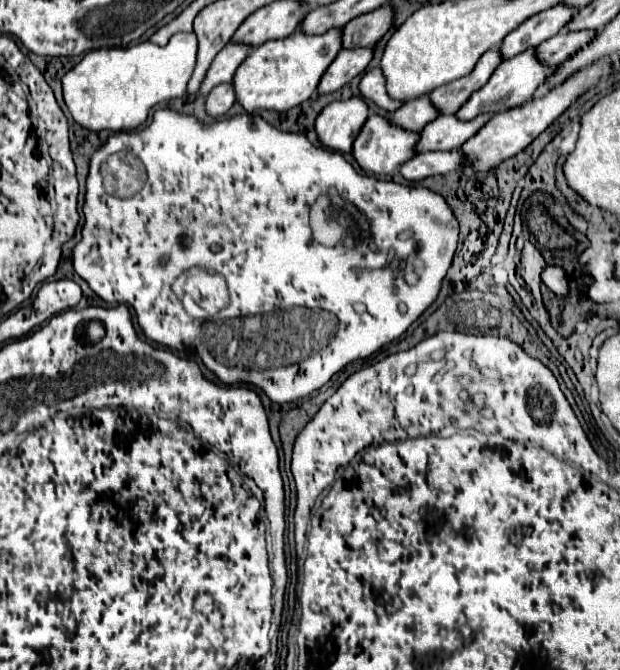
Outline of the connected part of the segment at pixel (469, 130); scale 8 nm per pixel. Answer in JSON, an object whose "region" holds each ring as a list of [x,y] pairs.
{"region":[[[481,114],[469,122],[459,120],[457,116],[441,116],[435,118],[435,122],[429,122],[419,132],[419,142],[415,146],[415,152],[427,152],[427,150],[453,150],[459,148],[463,142],[467,142],[471,136],[477,134],[477,130],[491,118],[491,114]]]}

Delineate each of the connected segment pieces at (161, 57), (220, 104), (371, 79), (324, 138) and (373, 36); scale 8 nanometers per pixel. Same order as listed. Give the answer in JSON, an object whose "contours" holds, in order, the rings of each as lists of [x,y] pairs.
{"contours":[[[[185,32],[173,34],[165,46],[157,46],[153,42],[141,42],[125,50],[123,48],[97,48],[93,52],[87,52],[85,58],[63,76],[61,82],[63,82],[65,106],[71,112],[73,120],[91,132],[135,130],[147,120],[149,110],[155,104],[173,100],[185,94],[187,80],[191,78],[191,72],[195,68],[195,56],[197,56],[197,38],[195,34],[185,34]]],[[[219,84],[215,86],[215,90],[209,92],[207,100],[205,100],[205,110],[211,118],[221,118],[227,114],[227,110],[233,106],[235,102],[235,92],[231,84]]],[[[379,68],[369,70],[361,78],[359,92],[361,92],[363,98],[375,102],[379,108],[383,108],[387,112],[395,112],[401,106],[401,102],[397,102],[397,100],[393,100],[393,98],[387,96],[387,92],[385,92],[385,78],[383,78],[383,74],[381,74]]],[[[363,98],[331,102],[315,120],[315,132],[321,146],[349,154],[359,128],[367,120],[367,104]]],[[[381,6],[373,12],[367,12],[359,18],[353,18],[343,26],[341,48],[363,48],[375,46],[375,42],[391,28],[393,10],[389,6]]]]}

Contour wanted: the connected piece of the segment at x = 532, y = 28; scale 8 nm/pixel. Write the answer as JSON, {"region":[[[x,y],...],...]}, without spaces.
{"region":[[[553,6],[551,10],[543,10],[541,14],[535,14],[533,18],[527,18],[523,26],[519,26],[515,32],[507,34],[507,38],[499,46],[499,54],[503,60],[513,58],[529,48],[537,48],[547,38],[555,36],[575,14],[575,8],[569,6]]]}

